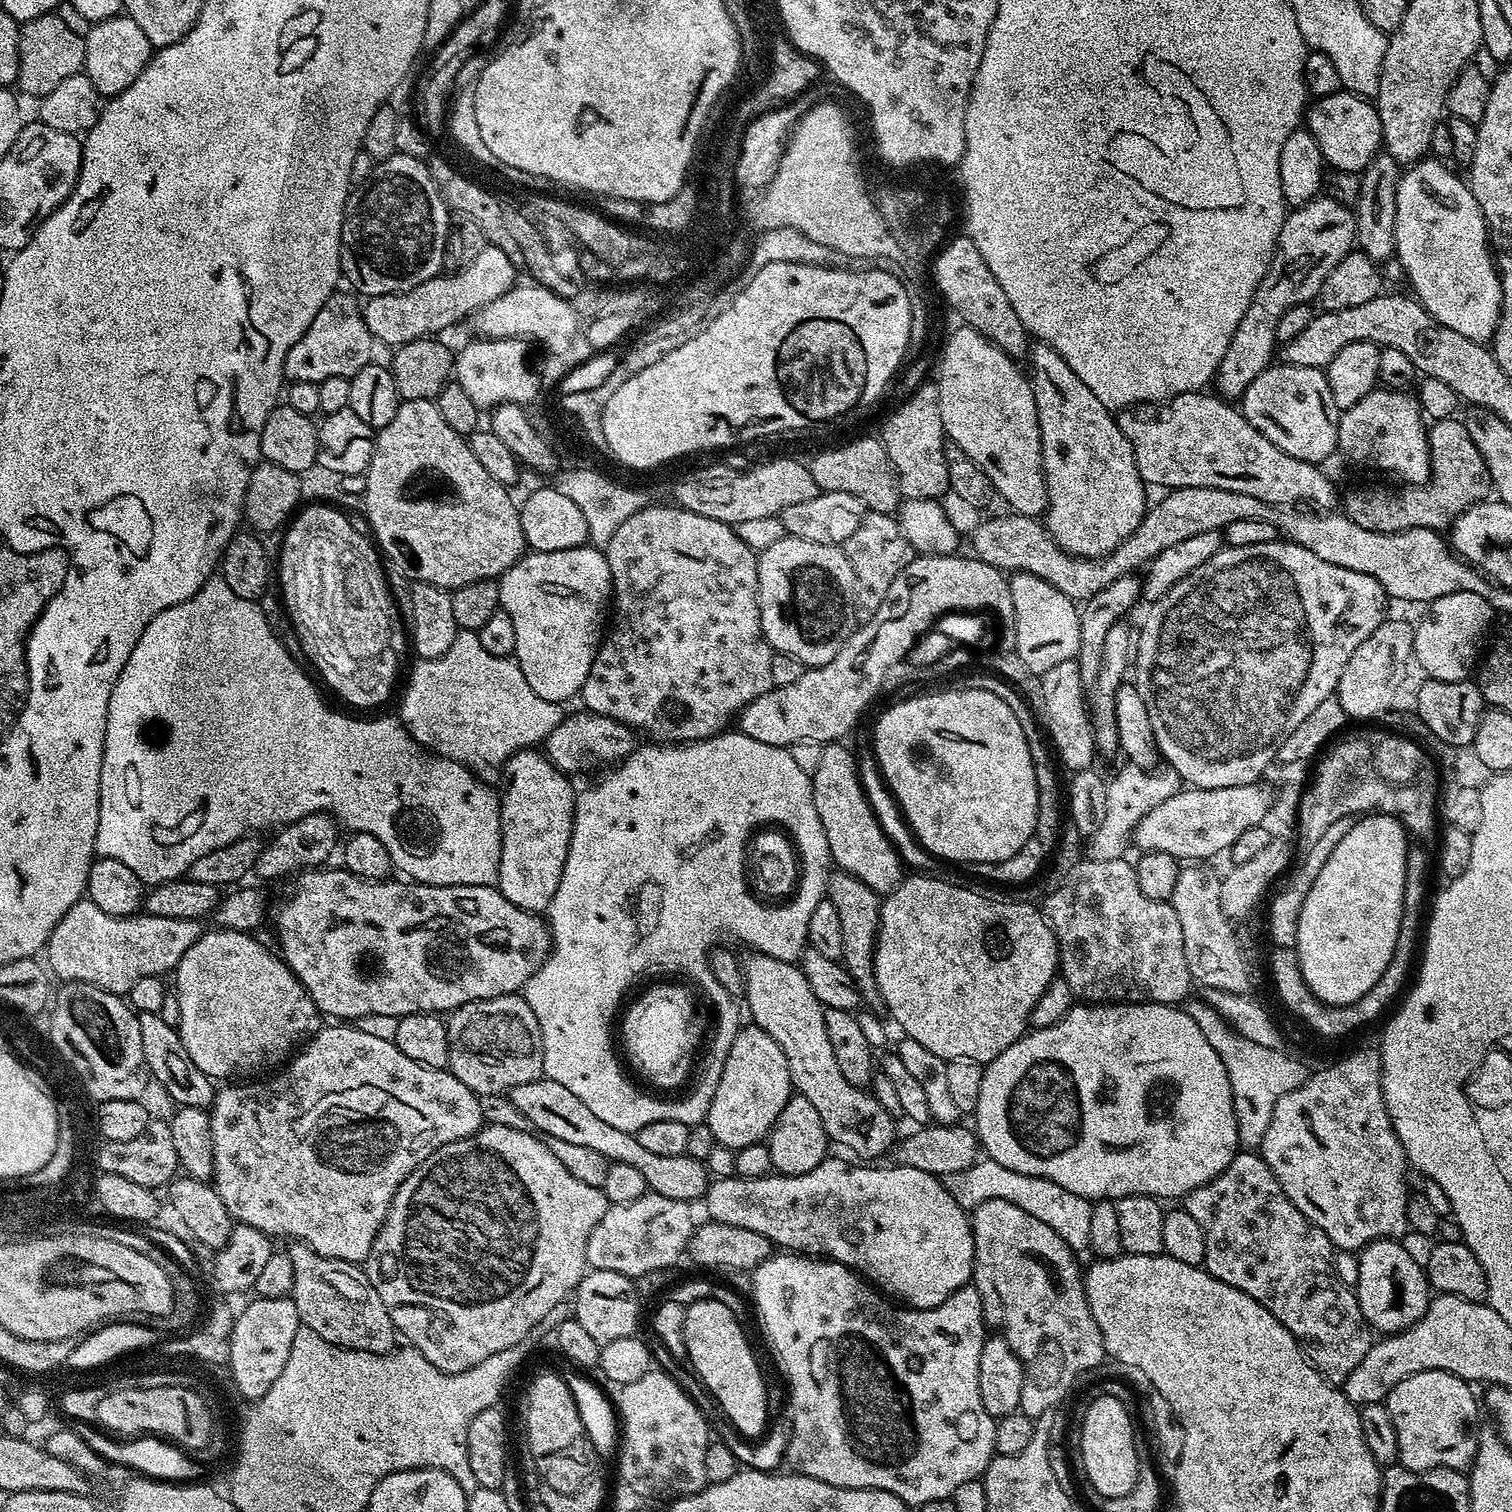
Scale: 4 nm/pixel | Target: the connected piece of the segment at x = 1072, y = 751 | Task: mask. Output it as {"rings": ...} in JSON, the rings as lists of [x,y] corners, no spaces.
{"rings":[[[1076,661],[1058,662],[1058,666],[1053,666],[1042,673],[1040,681],[1042,682],[1042,711],[1044,711],[1042,728],[1059,763],[1061,765],[1064,763],[1072,772],[1093,767],[1092,759],[1097,759],[1098,756],[1096,739],[1092,733],[1092,717],[1089,703],[1086,701],[1086,689],[1082,682],[1082,674],[1078,674]]]}

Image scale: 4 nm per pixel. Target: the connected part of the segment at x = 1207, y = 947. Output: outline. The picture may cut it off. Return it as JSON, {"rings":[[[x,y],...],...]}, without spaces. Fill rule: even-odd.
{"rings":[[[1184,866],[1178,874],[1178,886],[1174,886],[1174,894],[1171,898],[1171,906],[1174,914],[1178,914],[1178,923],[1182,925],[1182,946],[1186,950],[1186,966],[1190,970],[1193,981],[1197,985],[1204,984],[1205,989],[1217,988],[1223,992],[1249,991],[1248,983],[1252,976],[1248,973],[1248,960],[1244,957],[1244,952],[1240,949],[1240,940],[1236,937],[1233,921],[1222,910],[1220,901],[1220,881],[1219,875],[1207,872],[1204,866]]]}

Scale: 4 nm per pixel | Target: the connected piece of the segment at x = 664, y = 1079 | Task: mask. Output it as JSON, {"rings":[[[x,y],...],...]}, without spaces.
{"rings":[[[676,984],[650,989],[624,1016],[623,1055],[656,1088],[676,1088],[687,1078],[699,1040],[692,996]]]}

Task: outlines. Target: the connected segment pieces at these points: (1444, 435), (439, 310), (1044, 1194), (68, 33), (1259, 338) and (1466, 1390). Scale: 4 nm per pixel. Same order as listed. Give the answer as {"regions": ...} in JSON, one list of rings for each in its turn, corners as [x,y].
{"regions":[[[[1449,418],[1435,421],[1428,428],[1428,445],[1432,459],[1432,477],[1426,483],[1396,486],[1400,488],[1356,488],[1353,492],[1346,493],[1345,496],[1343,493],[1342,512],[1363,529],[1372,531],[1400,532],[1410,530],[1412,527],[1444,530],[1457,520],[1467,508],[1481,503],[1489,495],[1488,467],[1478,446],[1474,446],[1463,419]]],[[[486,247],[470,266],[457,272],[448,272],[430,278],[405,292],[370,296],[363,301],[362,315],[366,330],[370,330],[373,341],[391,346],[409,344],[415,340],[436,338],[459,320],[467,321],[479,308],[490,306],[494,298],[502,298],[506,290],[517,283],[517,265],[502,254],[502,250]]],[[[987,1158],[977,1159],[964,1172],[947,1177],[946,1187],[950,1195],[965,1210],[977,1208],[987,1200],[1012,1202],[1026,1214],[1038,1218],[1038,1222],[1046,1222],[1062,1242],[1072,1247],[1073,1252],[1080,1254],[1088,1248],[1090,1242],[1090,1210],[1093,1201],[1082,1198],[1078,1194],[1070,1194],[1058,1182],[1050,1182],[1046,1178],[1034,1178],[1030,1174],[1018,1174],[1018,1170],[1006,1170],[1006,1166],[998,1166],[998,1162]]],[[[47,12],[44,16],[39,16],[33,20],[26,20],[20,24],[20,41],[18,42],[18,78],[16,79],[16,84],[21,93],[24,91],[28,96],[42,98],[46,94],[50,94],[50,90],[55,90],[64,79],[70,78],[74,74],[81,72],[83,66],[84,37],[74,34],[74,30],[70,30],[70,26],[66,26],[66,22],[62,22],[62,18],[58,18],[55,12]]],[[[1321,194],[1310,202],[1293,207],[1285,215],[1284,225],[1278,234],[1276,251],[1272,253],[1272,260],[1268,263],[1268,273],[1262,278],[1250,306],[1246,306],[1246,314],[1242,314],[1242,322],[1238,322],[1238,330],[1234,330],[1230,346],[1226,346],[1226,358],[1222,358],[1216,371],[1214,388],[1221,397],[1243,397],[1246,386],[1250,386],[1250,382],[1254,382],[1254,378],[1258,378],[1258,374],[1262,374],[1262,370],[1273,363],[1274,353],[1278,348],[1278,318],[1282,318],[1282,314],[1286,314],[1290,306],[1315,301],[1320,295],[1322,282],[1326,282],[1326,274],[1330,274],[1330,270],[1334,270],[1334,266],[1338,266],[1338,262],[1342,262],[1342,258],[1353,251],[1355,243],[1356,217],[1353,209],[1347,204],[1339,204],[1332,196]]],[[[1422,1370],[1422,1374],[1410,1374],[1410,1378],[1402,1378],[1402,1382],[1398,1382],[1398,1386],[1394,1386],[1394,1390],[1390,1390],[1386,1403],[1390,1410],[1390,1418],[1394,1418],[1394,1430],[1398,1434],[1399,1463],[1415,1472],[1425,1472],[1435,1468],[1471,1469],[1472,1460],[1476,1457],[1476,1438],[1478,1435],[1478,1423],[1476,1424],[1476,1400],[1478,1404],[1478,1396],[1472,1393],[1472,1388],[1473,1385],[1469,1381],[1458,1378],[1446,1370]]]]}

